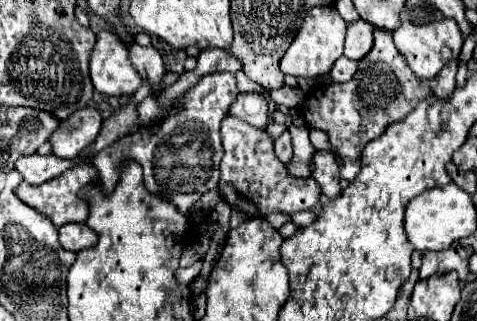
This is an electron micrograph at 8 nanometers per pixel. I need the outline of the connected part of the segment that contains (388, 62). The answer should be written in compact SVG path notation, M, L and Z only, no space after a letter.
M374 30L374 46L360 60L356 76L344 84L326 84L308 92L302 104L302 116L310 128L324 130L332 146L332 154L340 158L340 178L352 182L360 172L360 152L362 148L378 138L390 122L404 120L420 100L434 94L448 98L454 90L456 62L448 62L436 78L420 80L406 64L404 56L396 50L390 30Z

